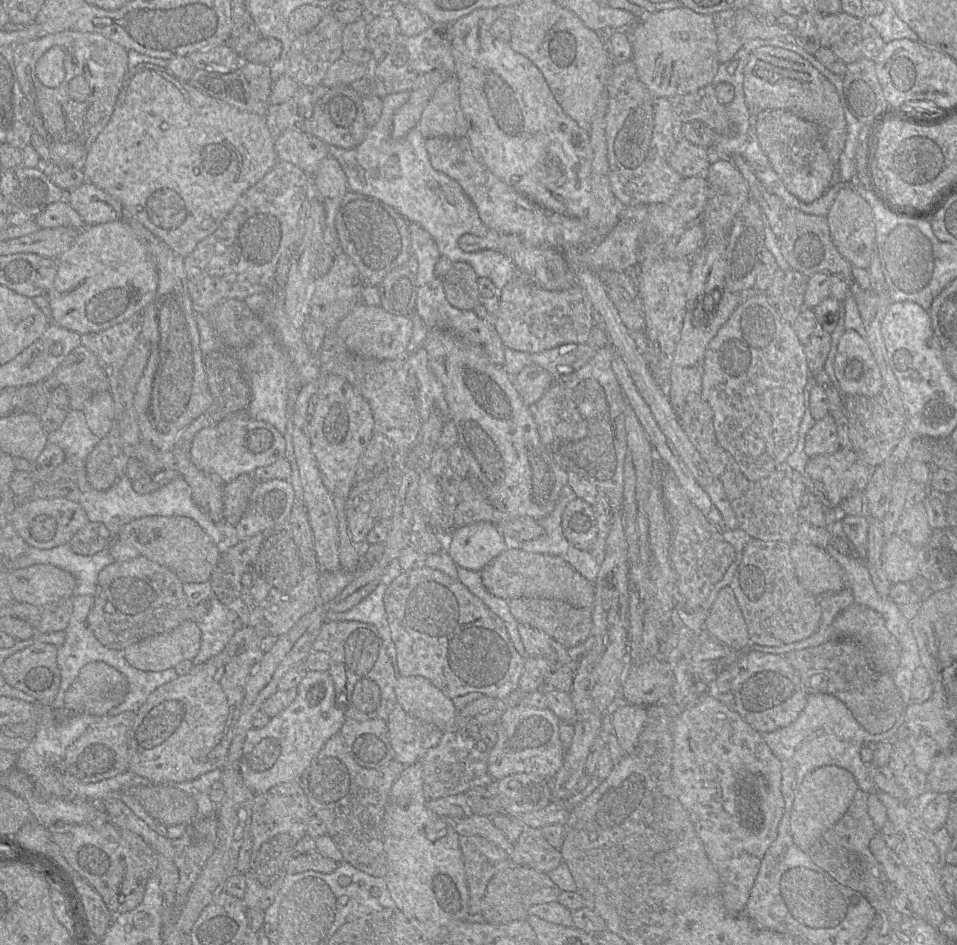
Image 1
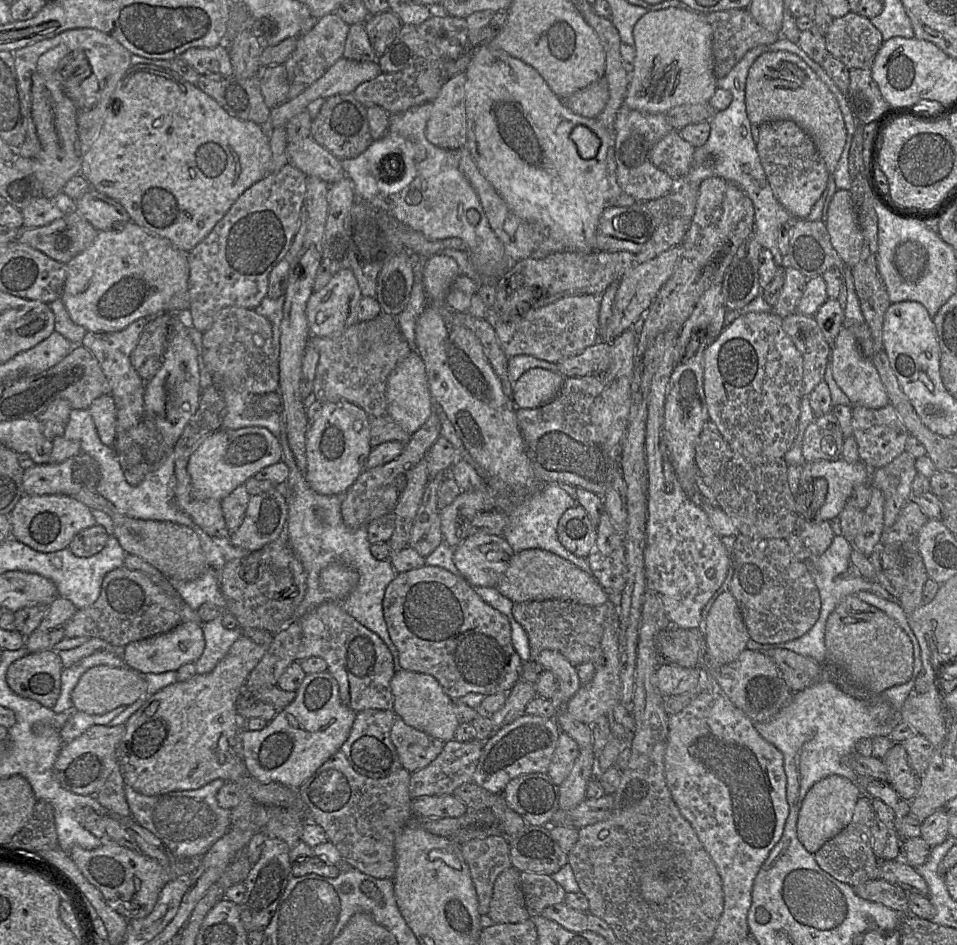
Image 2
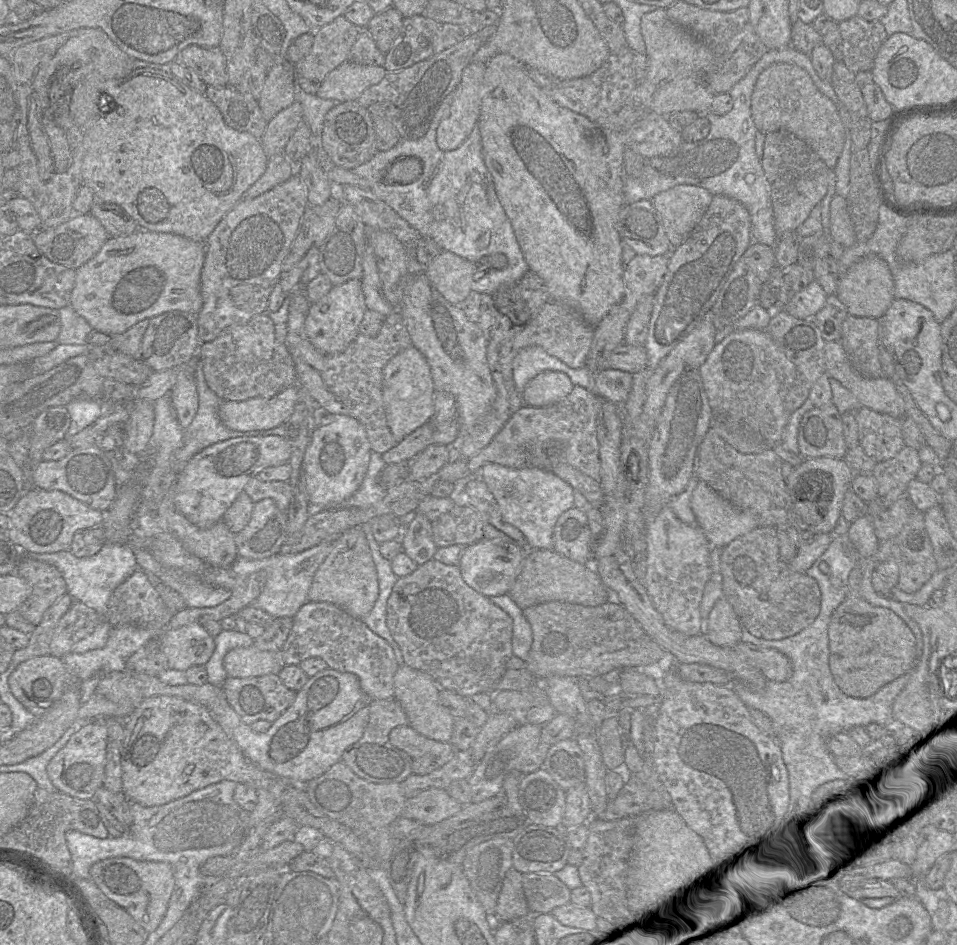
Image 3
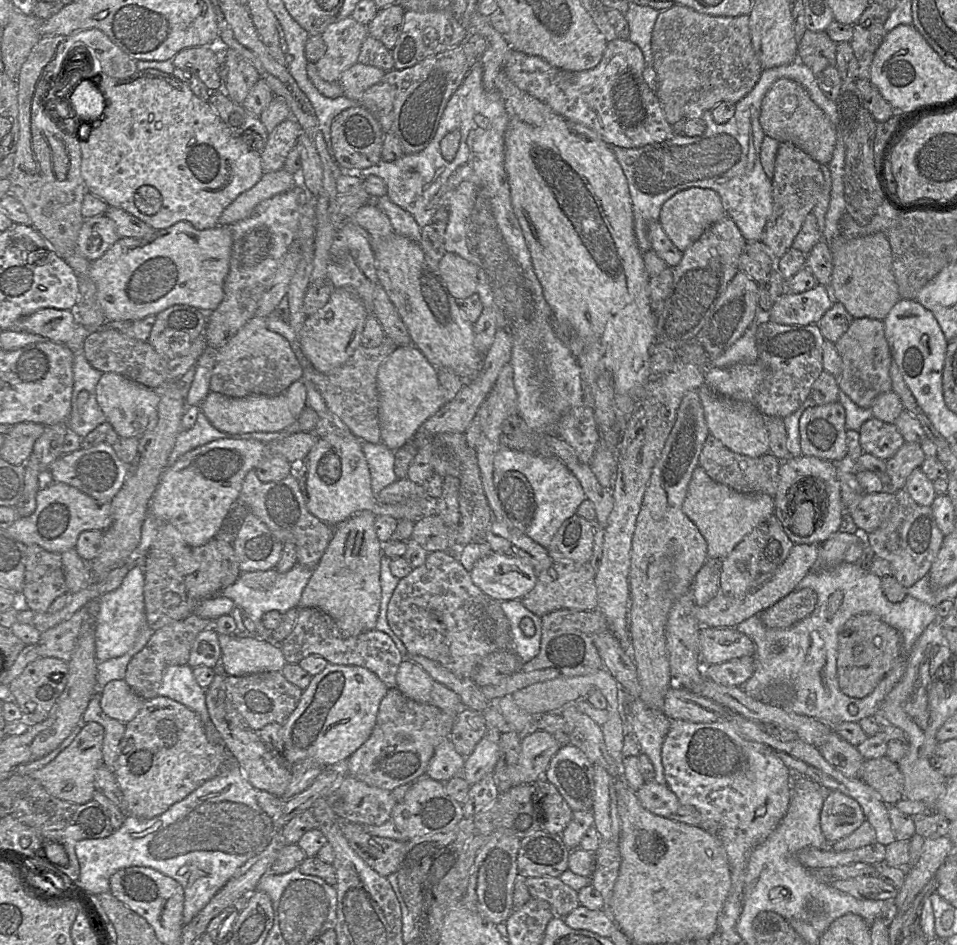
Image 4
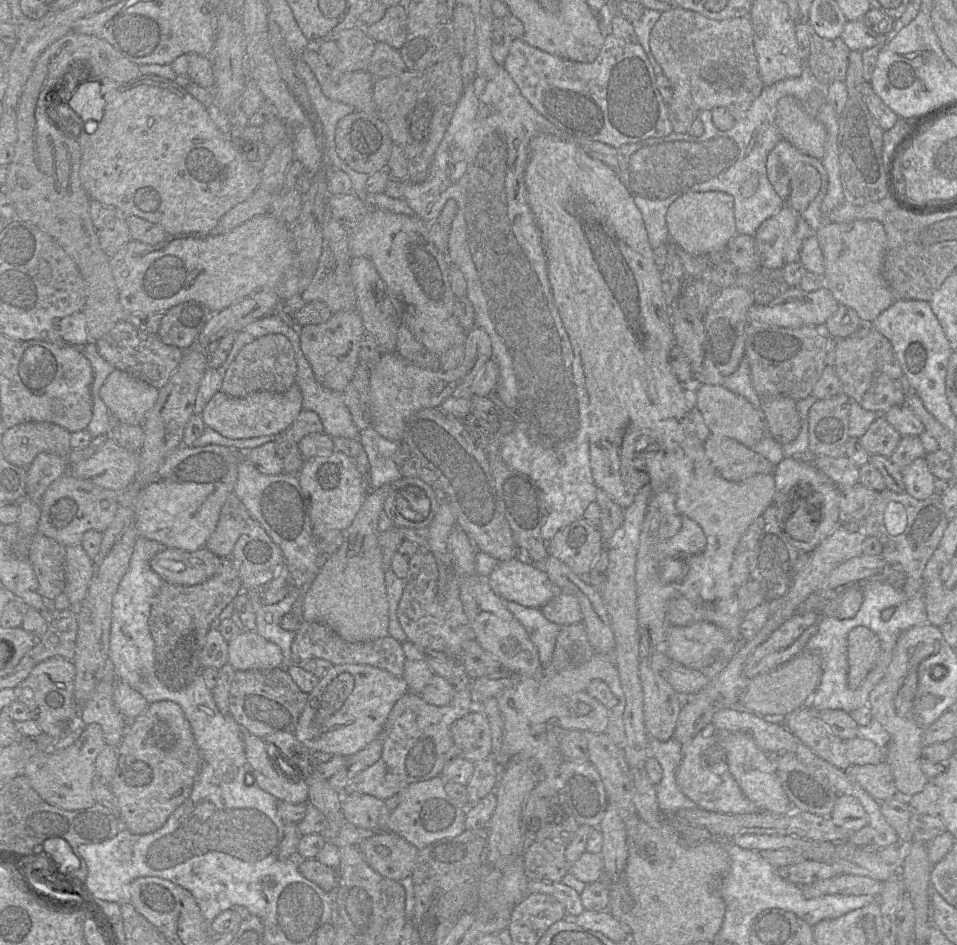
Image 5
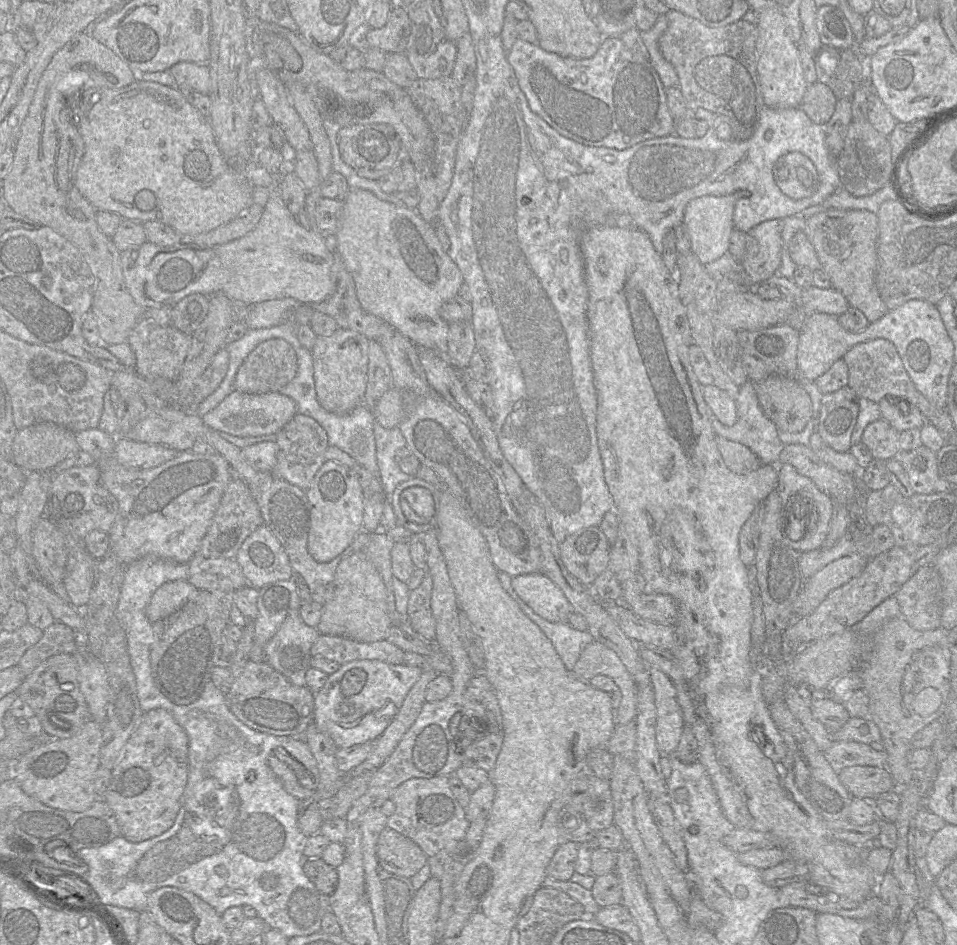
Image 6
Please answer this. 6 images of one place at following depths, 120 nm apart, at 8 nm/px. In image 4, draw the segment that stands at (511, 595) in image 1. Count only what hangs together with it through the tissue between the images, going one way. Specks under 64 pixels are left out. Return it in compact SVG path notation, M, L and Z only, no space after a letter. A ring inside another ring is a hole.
M554 561L547 571L537 574L534 588L521 599L521 602L539 617L560 609L577 611L597 609L598 598L594 569L589 562L578 565L570 561Z

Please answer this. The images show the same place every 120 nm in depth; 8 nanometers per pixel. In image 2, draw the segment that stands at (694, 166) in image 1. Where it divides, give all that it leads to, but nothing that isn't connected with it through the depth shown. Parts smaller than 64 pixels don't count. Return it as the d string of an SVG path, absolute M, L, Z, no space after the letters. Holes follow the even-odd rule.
M672 130L652 147L649 160L673 179L683 180L690 171L694 150L679 131Z

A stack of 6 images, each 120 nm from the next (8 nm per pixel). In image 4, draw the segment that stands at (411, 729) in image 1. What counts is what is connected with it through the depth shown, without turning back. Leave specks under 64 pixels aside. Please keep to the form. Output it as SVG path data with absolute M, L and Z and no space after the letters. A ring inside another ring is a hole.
M445 739L435 748L426 770L426 776L445 783L449 779L461 775L464 764L465 757L455 750L450 739Z

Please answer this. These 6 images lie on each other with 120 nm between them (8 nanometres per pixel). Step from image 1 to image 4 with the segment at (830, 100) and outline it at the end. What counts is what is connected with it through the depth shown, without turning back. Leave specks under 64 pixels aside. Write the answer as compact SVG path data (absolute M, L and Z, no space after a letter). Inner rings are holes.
M781 78L765 94L759 117L765 135L778 142L790 142L806 152L819 164L828 165L837 140L837 128L796 81Z

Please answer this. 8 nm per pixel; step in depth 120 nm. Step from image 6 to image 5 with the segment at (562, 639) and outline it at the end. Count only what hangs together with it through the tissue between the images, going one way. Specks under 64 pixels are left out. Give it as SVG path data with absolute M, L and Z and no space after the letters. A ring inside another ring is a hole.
M512 601L504 603L526 629L537 648L541 664L544 667L549 665L562 626L546 619L541 609L525 607Z

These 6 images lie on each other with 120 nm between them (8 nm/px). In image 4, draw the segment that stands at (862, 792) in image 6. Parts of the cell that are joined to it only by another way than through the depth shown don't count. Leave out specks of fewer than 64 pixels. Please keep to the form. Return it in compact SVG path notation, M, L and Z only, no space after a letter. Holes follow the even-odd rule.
M886 755L864 760L859 778L872 787L887 804L896 804L903 798L903 775L897 763Z

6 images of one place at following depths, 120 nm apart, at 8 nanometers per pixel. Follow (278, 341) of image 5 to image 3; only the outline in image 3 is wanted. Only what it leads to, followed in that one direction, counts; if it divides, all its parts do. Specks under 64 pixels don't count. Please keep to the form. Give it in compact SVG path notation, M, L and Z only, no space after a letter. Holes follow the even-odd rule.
M268 314L254 316L246 324L232 325L199 348L204 378L222 400L243 401L254 397L271 398L297 384L297 373L286 345L275 337L275 325Z

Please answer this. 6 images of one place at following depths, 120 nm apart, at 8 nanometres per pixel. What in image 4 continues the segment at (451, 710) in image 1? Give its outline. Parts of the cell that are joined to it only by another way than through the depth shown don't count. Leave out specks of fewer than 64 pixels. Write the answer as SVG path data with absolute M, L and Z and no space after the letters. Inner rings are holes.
M403 660L396 674L396 686L404 696L418 703L429 704L434 681L417 663Z

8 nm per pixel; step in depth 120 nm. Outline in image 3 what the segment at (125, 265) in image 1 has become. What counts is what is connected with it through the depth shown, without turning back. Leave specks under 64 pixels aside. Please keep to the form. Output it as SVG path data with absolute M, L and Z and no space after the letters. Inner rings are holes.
M142 229L126 236L109 237L92 259L76 269L75 285L69 305L94 331L108 335L119 335L137 322L151 319L167 311L198 313L203 304L200 278L205 249L204 242L176 234Z

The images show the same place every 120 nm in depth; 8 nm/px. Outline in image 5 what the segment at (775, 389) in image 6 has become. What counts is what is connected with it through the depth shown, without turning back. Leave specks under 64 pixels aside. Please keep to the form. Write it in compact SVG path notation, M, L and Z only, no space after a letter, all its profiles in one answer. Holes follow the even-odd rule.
M785 396L761 399L767 433L781 445L795 440L800 432L801 423L796 403L797 401Z

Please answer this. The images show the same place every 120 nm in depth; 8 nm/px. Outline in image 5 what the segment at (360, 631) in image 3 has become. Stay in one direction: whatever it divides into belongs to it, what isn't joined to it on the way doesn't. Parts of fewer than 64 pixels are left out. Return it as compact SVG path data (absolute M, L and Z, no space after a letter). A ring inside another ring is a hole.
M303 621L295 631L291 645L292 663L300 665L310 659L323 659L333 665L366 664L386 670L395 676L402 676L405 664L405 654L401 643L391 636L386 636L370 642L350 643L343 640L336 632L320 622Z

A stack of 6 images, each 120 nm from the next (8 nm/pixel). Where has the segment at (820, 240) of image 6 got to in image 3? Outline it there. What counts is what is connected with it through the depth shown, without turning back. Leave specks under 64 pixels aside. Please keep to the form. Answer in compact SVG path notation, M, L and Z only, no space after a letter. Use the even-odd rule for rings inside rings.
M868 255L855 262L847 272L841 274L835 295L849 315L881 320L895 300L894 279L888 264L877 255Z

